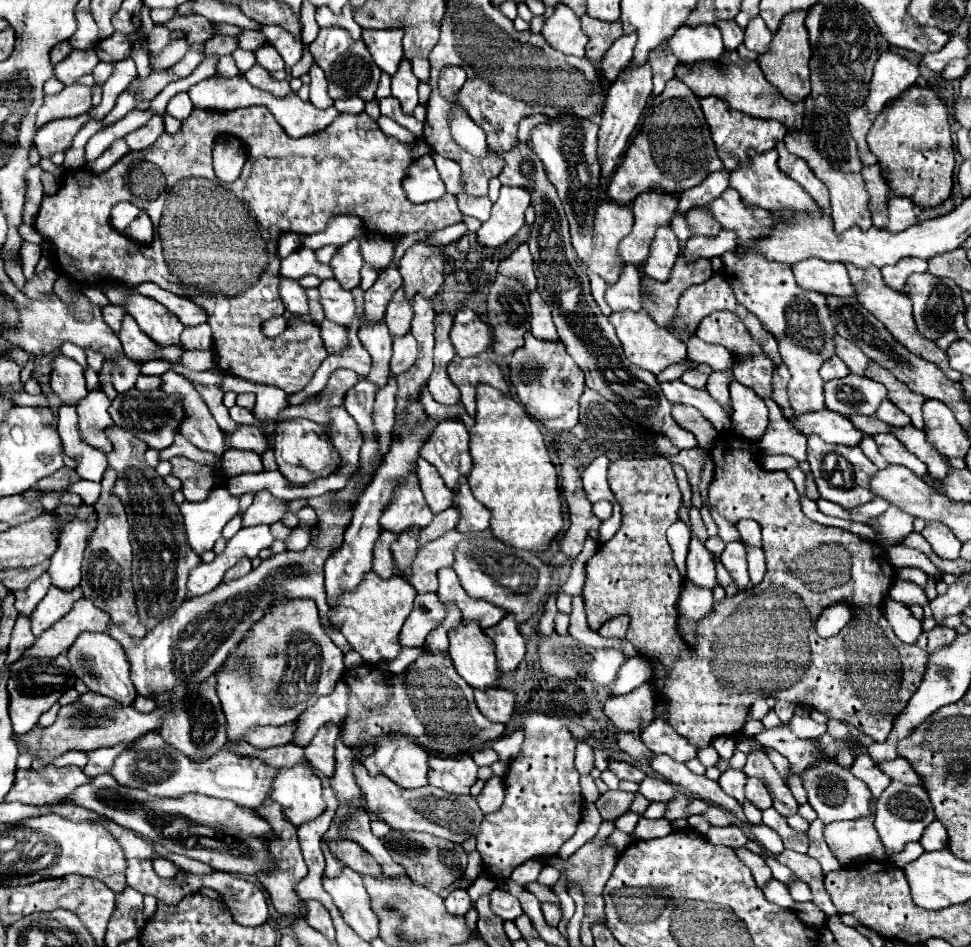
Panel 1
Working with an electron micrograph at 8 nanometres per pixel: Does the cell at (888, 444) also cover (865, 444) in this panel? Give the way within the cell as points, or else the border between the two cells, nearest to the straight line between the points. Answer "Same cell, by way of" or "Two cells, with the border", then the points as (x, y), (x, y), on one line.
Two cells, with the border (873, 437), (875, 444), (878, 446), (879, 452), (884, 456), (884, 459), (887, 460), (887, 462), (890, 462), (890, 464)

